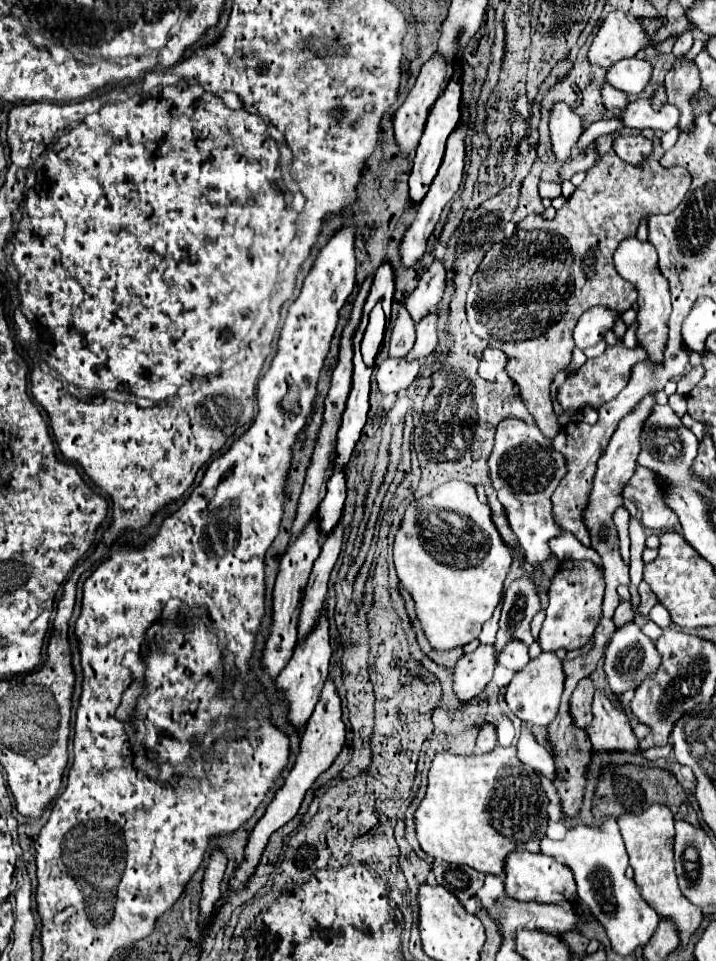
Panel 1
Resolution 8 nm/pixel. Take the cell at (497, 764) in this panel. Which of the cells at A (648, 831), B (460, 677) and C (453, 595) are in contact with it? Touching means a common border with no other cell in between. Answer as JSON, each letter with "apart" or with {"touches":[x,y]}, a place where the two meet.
{"A":"apart","B":"apart","C":"apart"}

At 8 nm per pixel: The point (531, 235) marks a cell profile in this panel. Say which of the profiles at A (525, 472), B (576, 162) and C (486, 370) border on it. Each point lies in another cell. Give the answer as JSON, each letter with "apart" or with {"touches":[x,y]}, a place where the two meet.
{"A":{"touches":[542,432]},"B":{"touches":[598,157]},"C":{"touches":[501,350]}}

